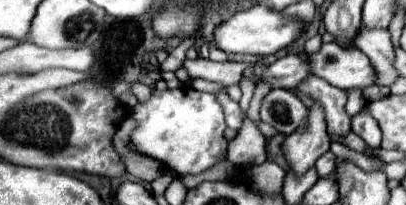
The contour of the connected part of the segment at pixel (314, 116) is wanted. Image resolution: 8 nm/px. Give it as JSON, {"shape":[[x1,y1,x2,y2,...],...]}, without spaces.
{"shape":[[313,102,309,108,309,122,285,138,283,152,289,168,295,174,303,174,315,164,321,154,329,150,329,144,331,140,325,130,325,112,319,102]]}

